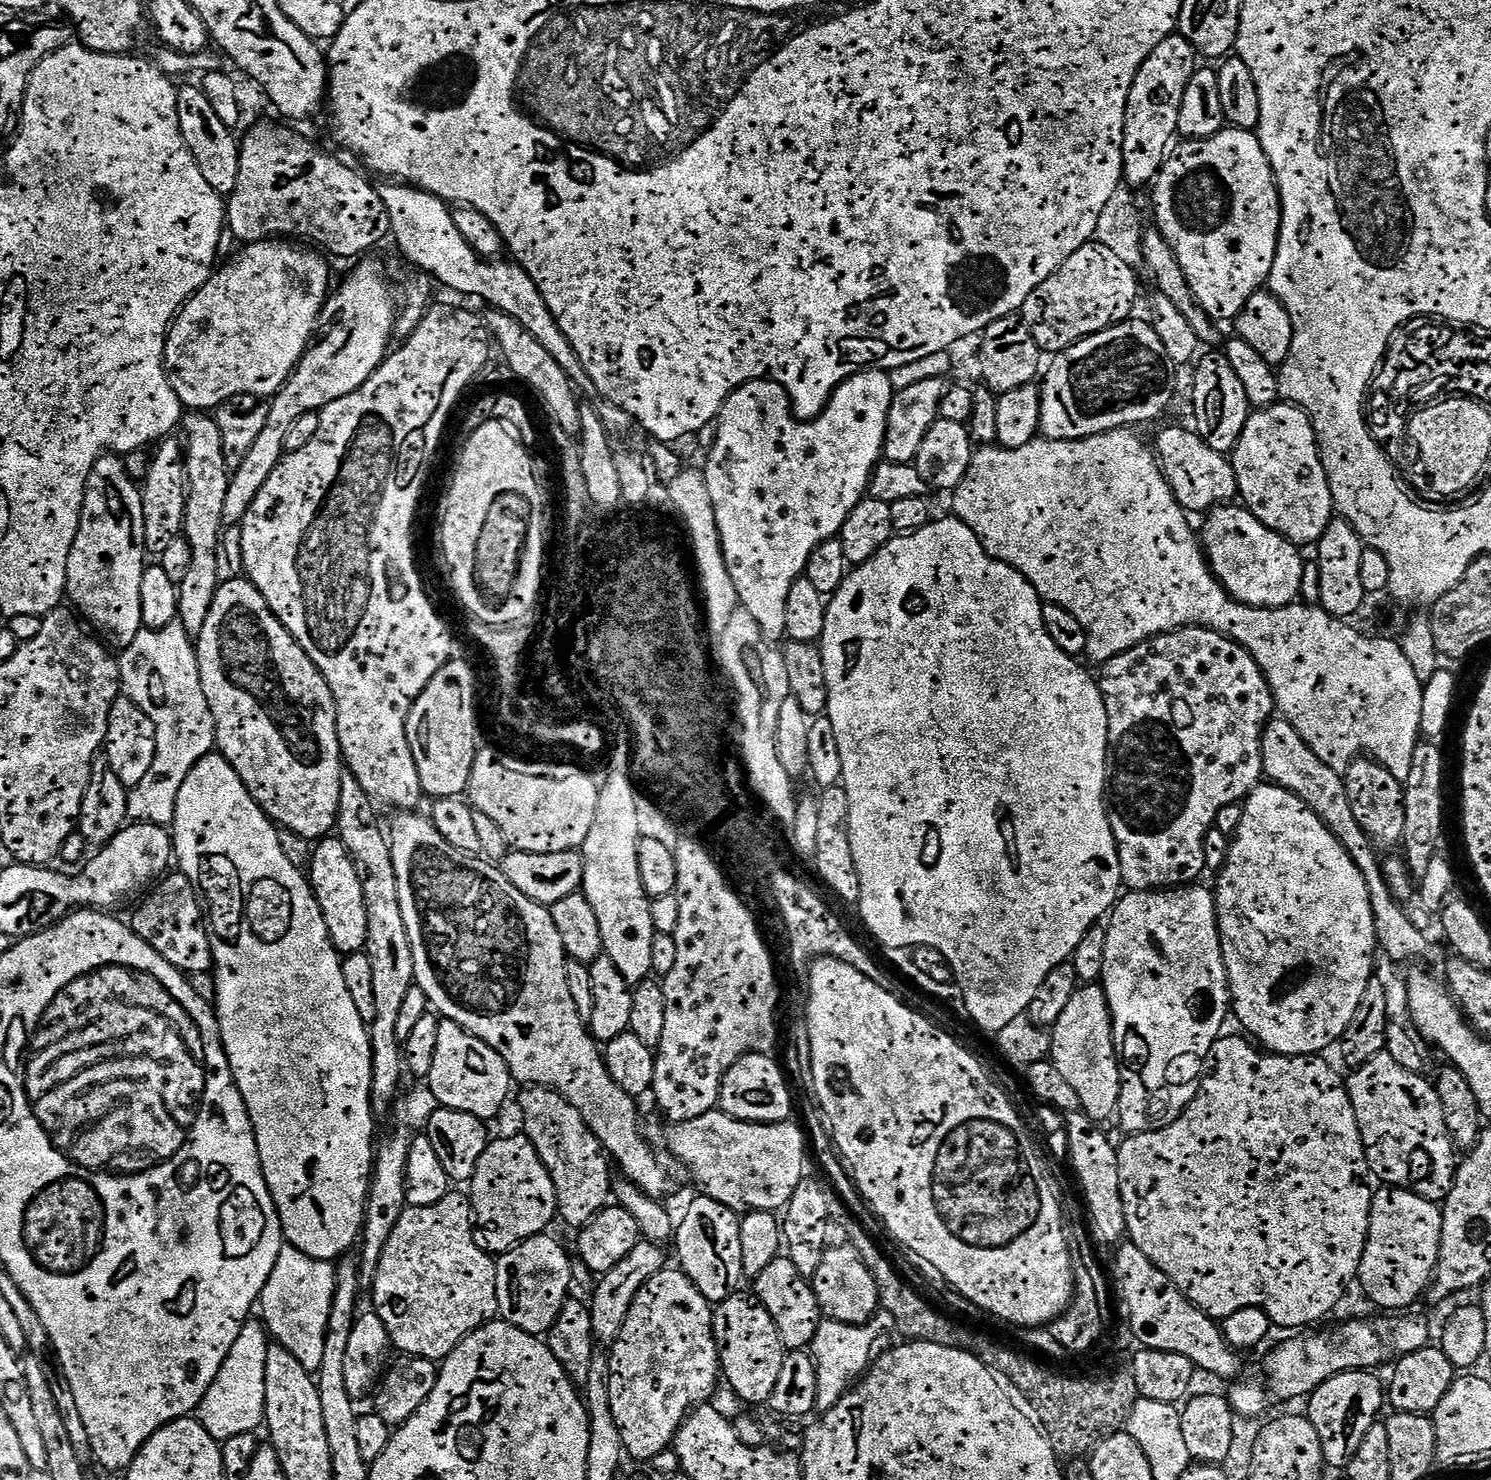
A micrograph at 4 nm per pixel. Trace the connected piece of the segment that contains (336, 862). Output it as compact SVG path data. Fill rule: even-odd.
M321 839L313 847L317 848L312 852L312 865L306 868L306 875L311 883L312 893L315 894L318 906L322 910L326 930L336 951L341 954L363 952L364 944L368 941L368 927L362 875L343 839L332 839Z

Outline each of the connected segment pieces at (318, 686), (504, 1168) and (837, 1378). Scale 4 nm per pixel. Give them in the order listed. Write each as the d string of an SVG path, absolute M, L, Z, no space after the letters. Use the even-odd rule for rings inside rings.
M247 578L239 579L228 580L225 584L223 581L217 587L214 602L206 614L206 622L194 640L202 694L208 703L208 712L212 715L212 725L216 731L214 744L218 749L219 755L223 756L224 761L236 771L238 778L244 783L249 794L251 794L254 803L264 811L273 824L283 829L285 833L287 833L286 831L293 832L294 835L301 836L304 840L316 842L321 838L327 837L331 833L328 832L331 828L333 831L337 827L340 814L342 757L340 755L340 743L336 741L336 703L332 700L330 686L322 678L322 674L316 669L312 659L304 653L302 646L296 644L296 640L281 624L274 622L272 611L266 606L260 591Z
M516 1135L509 1140L493 1139L480 1158L476 1160L476 1167L470 1177L472 1192L472 1214L474 1228L482 1241L483 1247L492 1254L506 1254L516 1244L528 1240L531 1236L539 1236L553 1219L557 1219L556 1191L552 1176L549 1175L544 1164L538 1158L532 1143L523 1135Z
M821 1319L818 1330L810 1345L810 1355L816 1363L817 1398L815 1407L821 1413L830 1411L853 1387L854 1382L863 1377L866 1369L873 1363L876 1348L876 1335L880 1328L876 1322L866 1324L844 1324L842 1321Z

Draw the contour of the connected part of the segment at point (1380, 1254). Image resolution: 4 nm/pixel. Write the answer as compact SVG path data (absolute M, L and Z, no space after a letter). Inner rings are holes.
M1380 1186L1375 1189L1372 1197L1372 1213L1370 1214L1370 1226L1368 1227L1368 1241L1364 1247L1362 1254L1362 1262L1360 1263L1360 1271L1358 1273L1358 1284L1364 1287L1364 1292L1380 1307L1380 1310L1408 1310L1412 1303L1419 1298L1420 1295L1429 1291L1430 1285L1434 1279L1436 1264L1440 1260L1440 1235L1442 1234L1442 1218L1444 1213L1441 1205L1434 1200L1427 1200L1418 1194L1414 1194L1405 1188L1393 1188L1391 1186Z

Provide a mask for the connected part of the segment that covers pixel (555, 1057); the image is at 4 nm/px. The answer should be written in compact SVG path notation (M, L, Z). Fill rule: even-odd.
M427 815L398 817L392 832L390 828L390 843L393 854L392 861L396 867L396 885L400 888L398 898L402 910L402 922L408 931L408 941L412 944L415 987L420 988L422 994L426 994L429 1005L443 1019L458 1022L458 1026L462 1026L462 1030L466 1030L474 1039L493 1048L500 1055L501 1065L506 1069L507 1075L509 1072L520 1083L520 1086L543 1086L559 1092L567 1104L578 1110L578 1114L584 1119L586 1126L600 1141L600 1147L604 1149L605 1153L615 1163L616 1160L620 1163L620 1168L624 1171L623 1179L635 1184L637 1188L641 1188L647 1196L664 1198L668 1192L668 1172L660 1165L659 1158L652 1153L651 1146L644 1141L644 1136L640 1133L640 1120L636 1117L637 1101L630 1094L626 1094L626 1090L622 1090L622 1086L618 1086L618 1082L614 1082L614 1078L608 1076L608 1068L604 1064L601 1049L598 1047L597 1041L592 1039L591 1031L586 1027L585 1017L583 1020L579 1010L576 1009L576 1000L572 997L571 986L568 985L568 968L564 965L566 953L562 946L562 938L552 921L551 911L545 905L526 898L526 894L522 894L516 886L510 883L495 863L489 862L479 855L476 855L477 857L467 856L466 853L460 852L464 850L449 844L446 838L442 838L442 834L438 834L438 830L432 825L432 821Z

